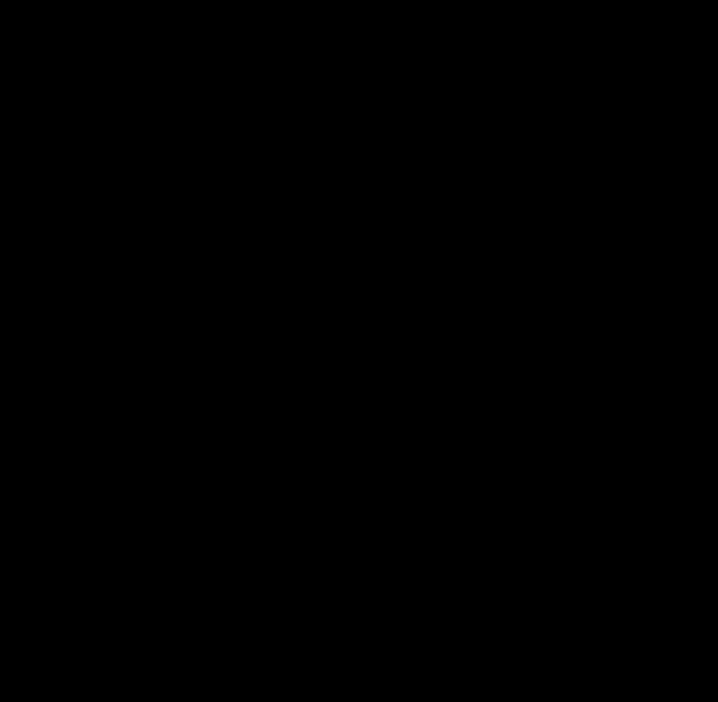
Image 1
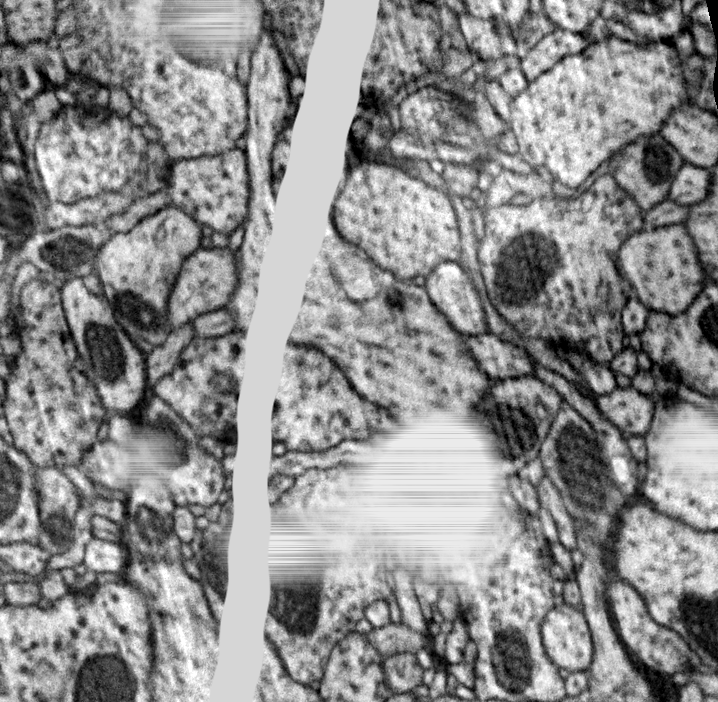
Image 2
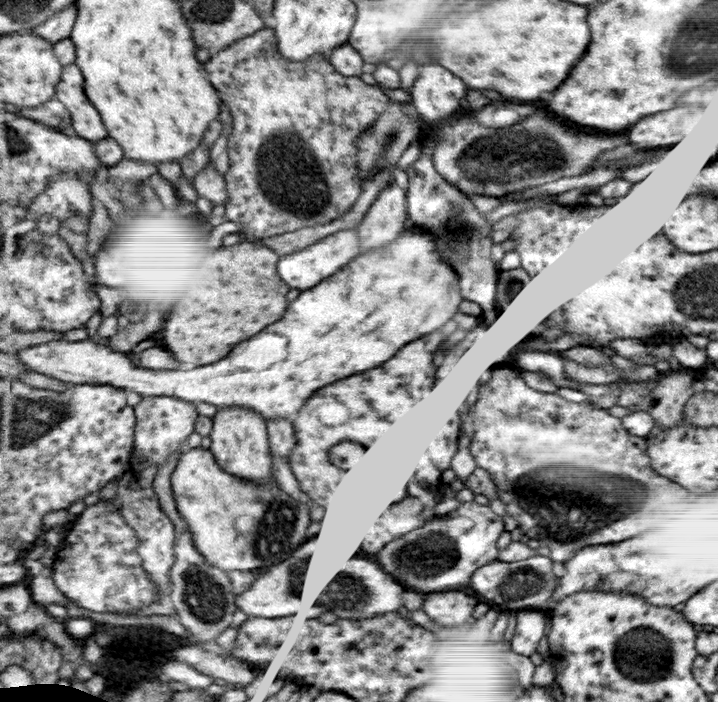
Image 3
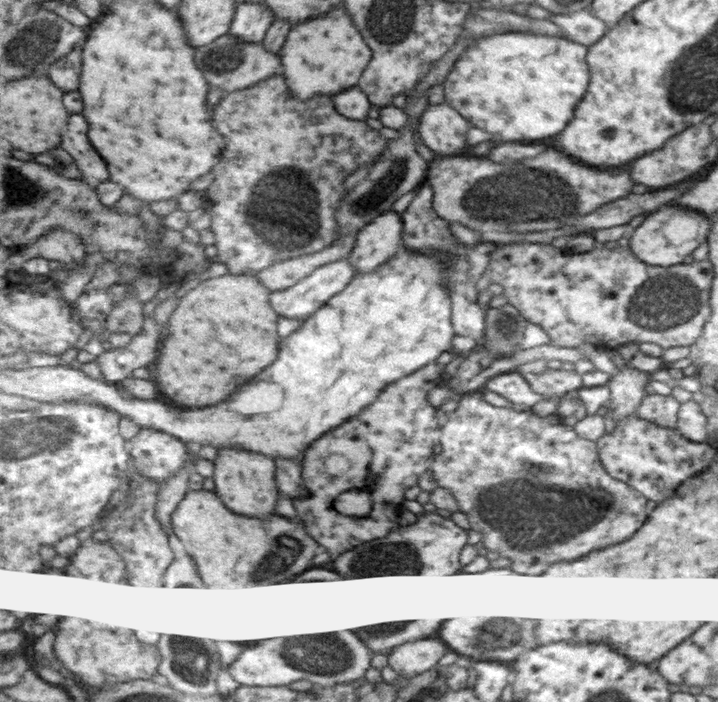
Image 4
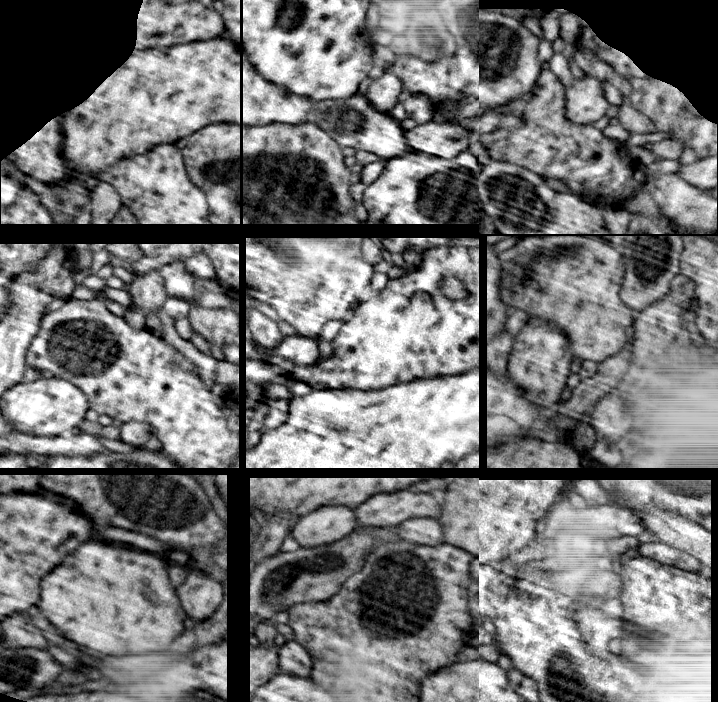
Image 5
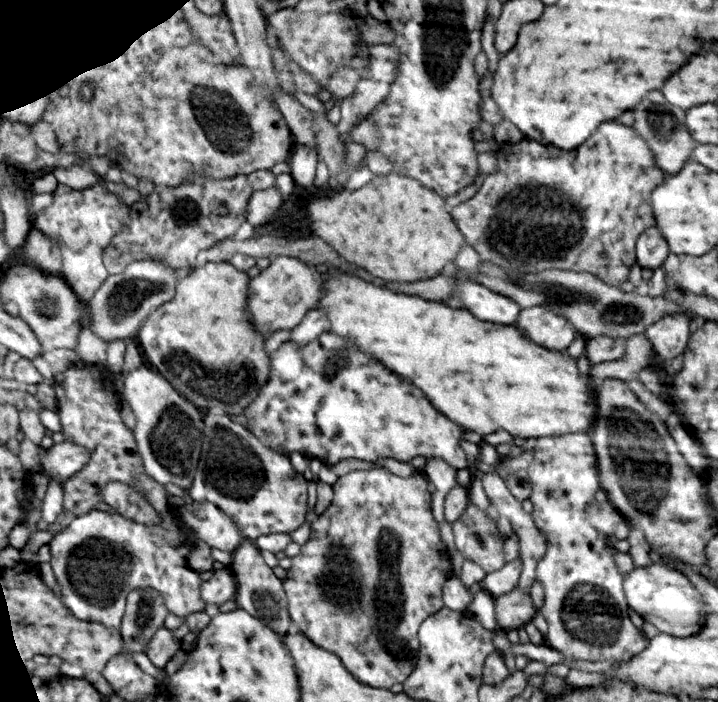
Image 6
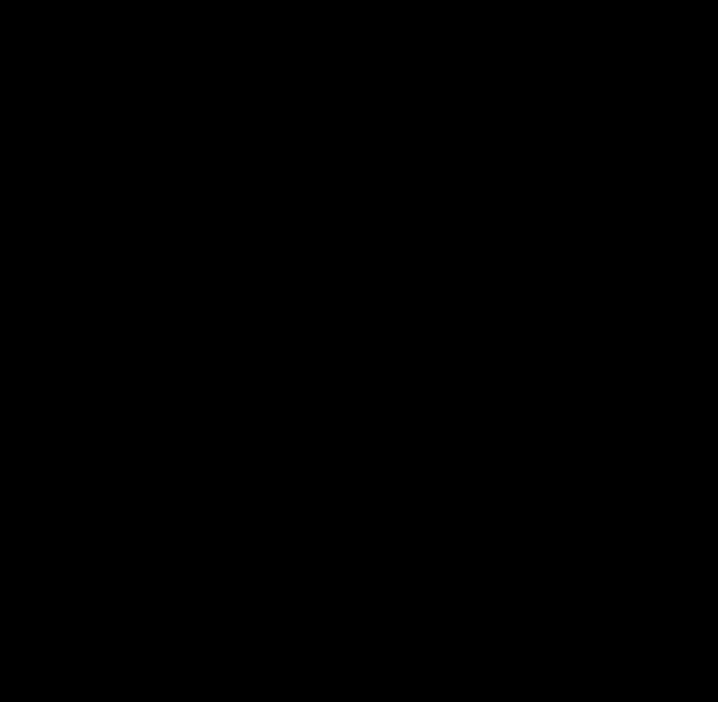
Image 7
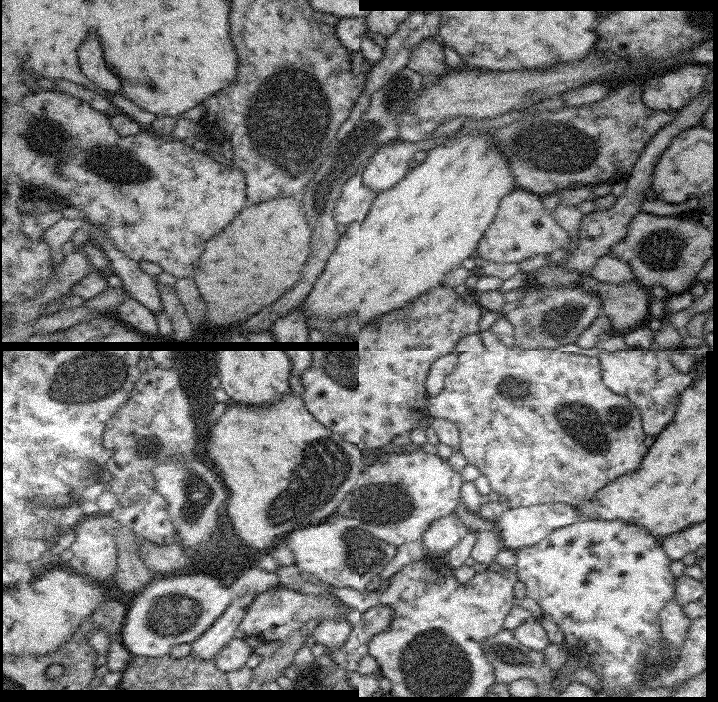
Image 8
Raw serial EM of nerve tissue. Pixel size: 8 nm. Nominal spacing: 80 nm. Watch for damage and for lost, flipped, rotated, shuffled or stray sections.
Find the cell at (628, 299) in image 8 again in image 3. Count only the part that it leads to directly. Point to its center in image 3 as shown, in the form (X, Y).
(677, 387)

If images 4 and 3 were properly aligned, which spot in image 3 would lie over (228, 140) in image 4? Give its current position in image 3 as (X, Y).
(223, 92)

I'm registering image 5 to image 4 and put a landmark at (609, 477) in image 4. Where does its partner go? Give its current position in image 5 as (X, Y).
(203, 187)

